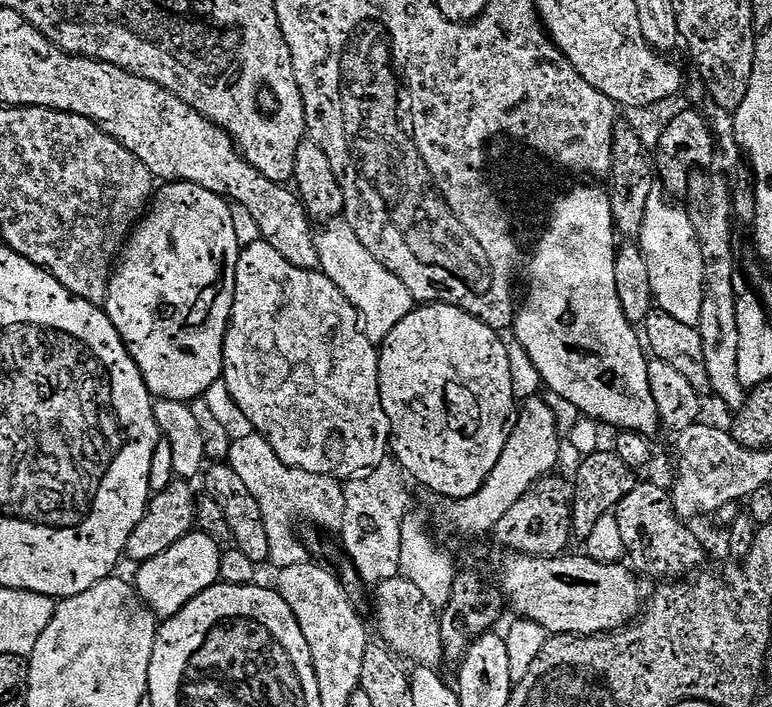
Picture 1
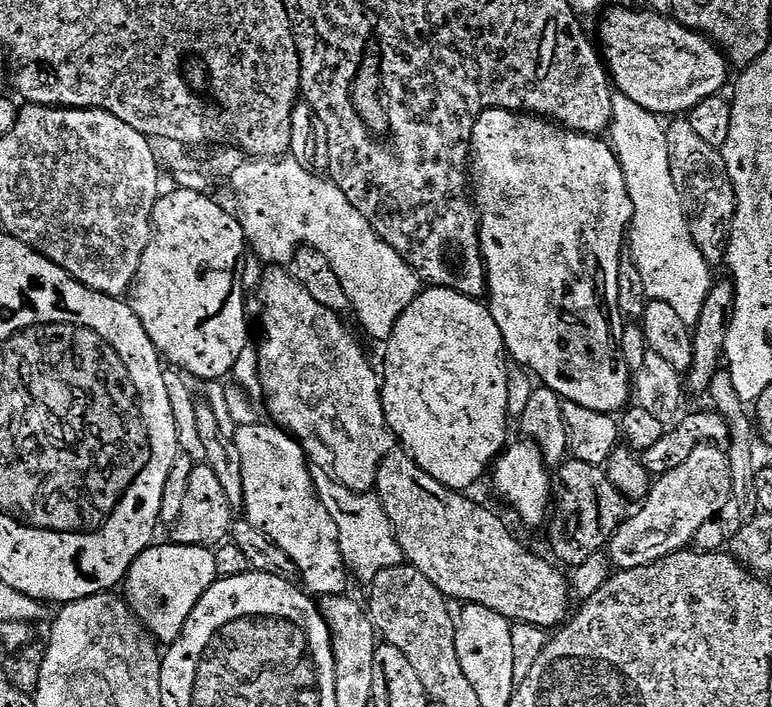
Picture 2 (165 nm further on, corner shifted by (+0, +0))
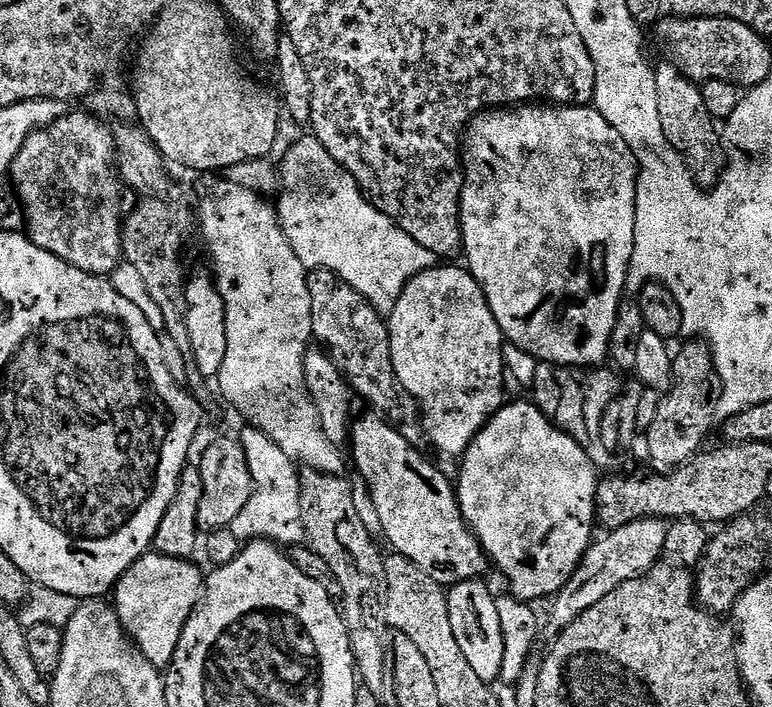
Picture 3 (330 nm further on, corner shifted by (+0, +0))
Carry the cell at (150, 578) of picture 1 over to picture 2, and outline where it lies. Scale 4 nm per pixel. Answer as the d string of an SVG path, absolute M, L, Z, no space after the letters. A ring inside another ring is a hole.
M165 542L157 548L149 546L140 553L122 581L122 592L132 607L132 613L148 629L149 636L167 646L182 634L194 606L198 606L202 594L206 594L208 587L217 579L211 547Z

